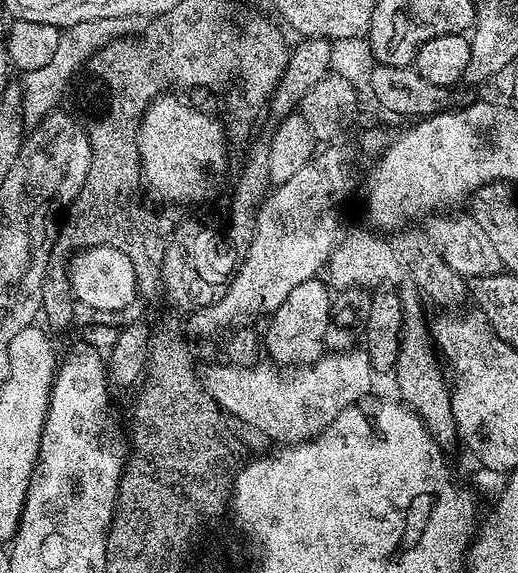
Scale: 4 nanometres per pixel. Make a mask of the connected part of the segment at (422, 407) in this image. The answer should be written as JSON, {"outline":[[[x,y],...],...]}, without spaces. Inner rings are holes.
{"outline":[[[413,286],[401,289],[400,295],[402,298],[402,337],[396,365],[399,392],[397,395],[400,397],[401,403],[420,417],[437,444],[449,446],[456,440],[454,415],[450,405],[450,388],[447,377],[446,380],[442,377],[442,370],[438,366],[440,362],[436,357],[436,345],[432,339],[431,325],[422,317],[424,300],[418,289]]]}

